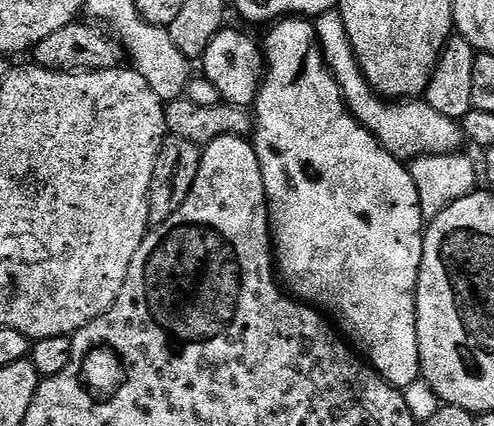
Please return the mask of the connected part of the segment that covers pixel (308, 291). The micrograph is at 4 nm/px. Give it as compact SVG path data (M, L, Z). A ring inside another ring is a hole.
M298 17L281 19L275 22L268 31L268 38L262 41L266 68L264 84L260 86L260 93L256 97L254 106L254 144L268 196L274 265L278 270L279 280L283 282L287 292L295 300L311 305L323 311L329 318L335 319L338 322L339 332L355 346L359 356L382 375L382 379L386 379L395 389L406 390L410 387L410 383L421 380L422 377L418 331L416 330L416 288L424 250L423 232L426 228L426 222L420 210L418 187L414 187L411 168L394 155L390 155L390 151L383 149L376 136L365 125L358 124L356 118L353 117L348 105L344 102L344 95L341 93L334 75L324 62L324 53L320 50L321 41L316 38L316 27L311 20Z

